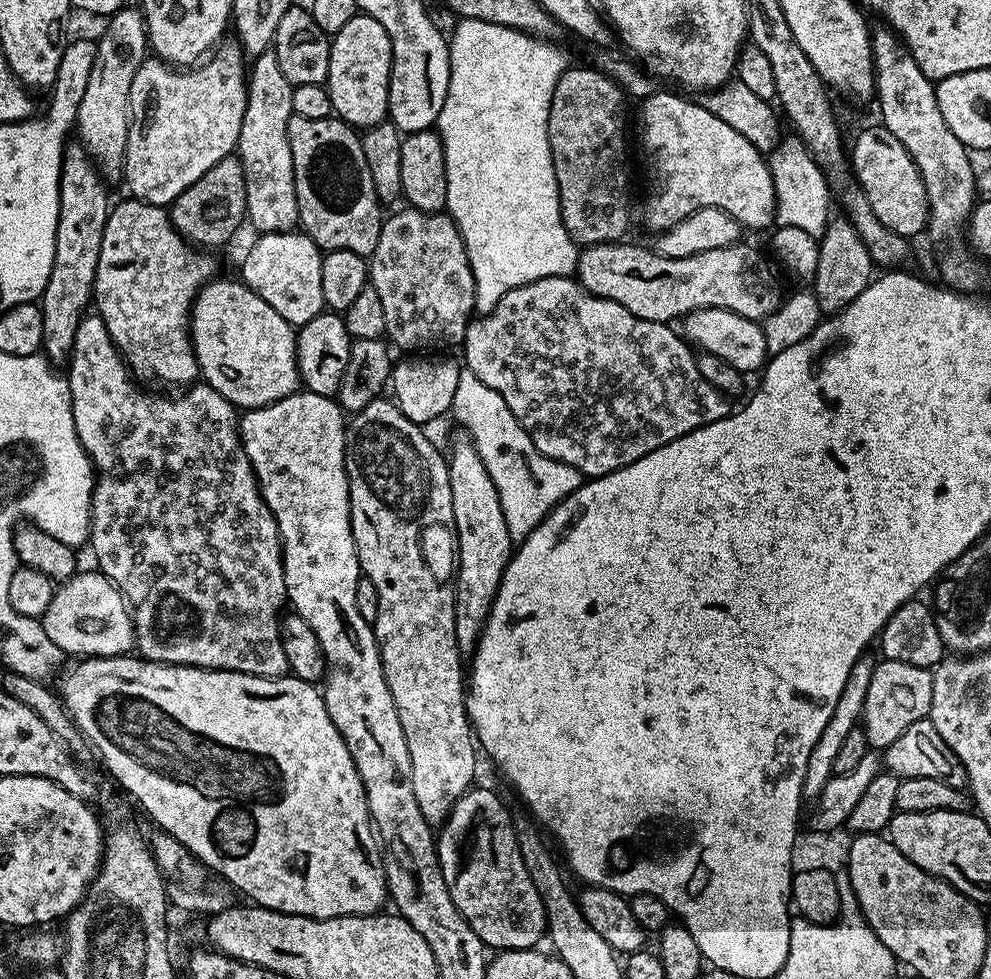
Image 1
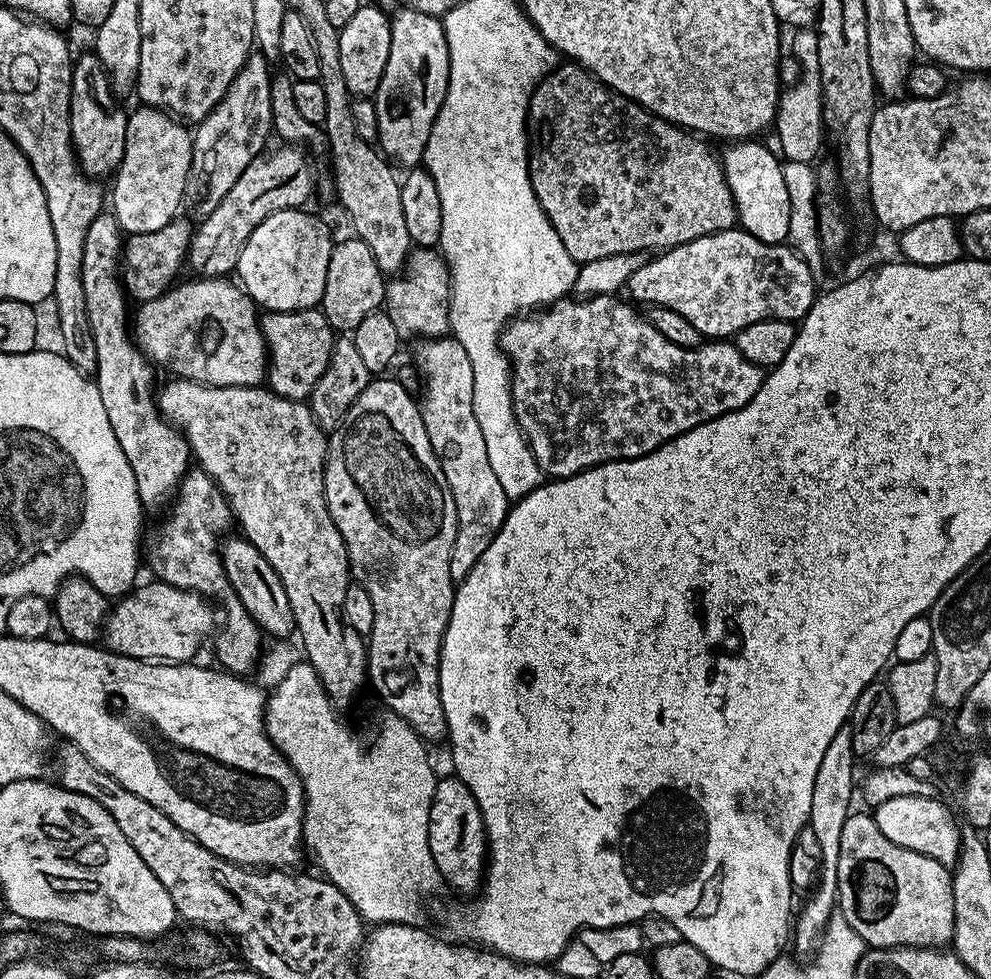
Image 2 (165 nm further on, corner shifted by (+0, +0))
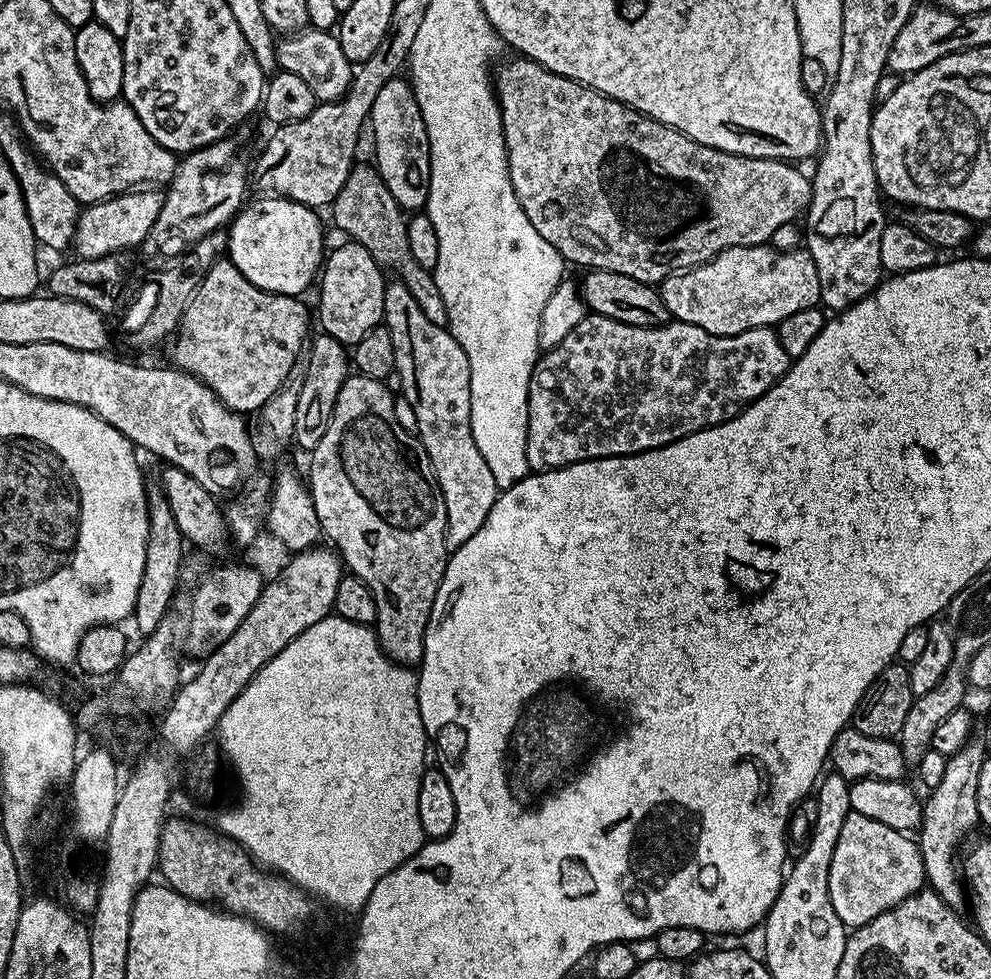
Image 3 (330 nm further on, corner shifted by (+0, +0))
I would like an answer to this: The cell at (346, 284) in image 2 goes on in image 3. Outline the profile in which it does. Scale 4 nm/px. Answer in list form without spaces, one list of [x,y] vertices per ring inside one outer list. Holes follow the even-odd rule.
[[[343,242],[336,249],[327,253],[322,265],[322,271],[318,276],[318,288],[320,284],[320,328],[330,338],[338,338],[345,346],[357,344],[370,330],[381,327],[384,318],[384,290],[386,287],[385,269],[372,257],[366,246]]]

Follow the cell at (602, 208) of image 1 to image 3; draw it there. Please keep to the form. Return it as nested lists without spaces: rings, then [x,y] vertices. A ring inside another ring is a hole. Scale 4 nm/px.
[[[512,59],[516,60],[510,61],[494,76],[494,91],[496,99],[500,101],[504,127],[510,182],[514,186],[514,194],[522,210],[526,210],[526,218],[530,218],[530,226],[534,226],[534,230],[538,230],[538,234],[542,234],[542,238],[546,238],[550,246],[557,248],[569,265],[581,264],[581,269],[584,270],[610,270],[614,274],[626,274],[626,278],[638,278],[638,282],[659,286],[664,283],[666,277],[696,268],[727,248],[768,244],[779,228],[786,227],[791,220],[796,220],[799,216],[801,219],[807,213],[808,203],[812,198],[812,181],[796,169],[799,167],[795,163],[739,156],[726,150],[718,150],[714,146],[702,146],[702,142],[694,142],[694,138],[682,134],[676,128],[658,122],[637,108],[631,108],[630,105],[618,102],[598,90],[587,88],[585,84],[566,78],[562,74],[554,74],[530,59]]]

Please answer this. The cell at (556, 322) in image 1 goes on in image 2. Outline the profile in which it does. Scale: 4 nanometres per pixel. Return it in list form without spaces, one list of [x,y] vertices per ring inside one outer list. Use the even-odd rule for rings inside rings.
[[[589,296],[587,298],[565,298],[549,304],[543,310],[531,314],[521,314],[511,320],[500,333],[500,349],[508,355],[508,363],[512,370],[512,405],[516,421],[524,437],[528,440],[530,450],[543,470],[545,477],[563,478],[576,476],[587,468],[596,468],[599,464],[608,464],[611,460],[633,460],[646,456],[666,442],[702,426],[719,416],[744,408],[746,402],[758,394],[765,373],[754,362],[747,360],[732,342],[704,342],[699,348],[683,348],[670,342],[654,326],[650,326],[647,315],[635,312],[631,303],[623,304],[616,296]]]

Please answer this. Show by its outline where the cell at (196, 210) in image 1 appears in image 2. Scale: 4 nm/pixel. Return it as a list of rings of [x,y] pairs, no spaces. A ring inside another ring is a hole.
[[[177,218],[162,226],[162,230],[150,230],[146,234],[131,234],[122,244],[122,283],[136,302],[153,300],[173,287],[180,267],[185,267],[188,247],[194,231],[193,221]]]

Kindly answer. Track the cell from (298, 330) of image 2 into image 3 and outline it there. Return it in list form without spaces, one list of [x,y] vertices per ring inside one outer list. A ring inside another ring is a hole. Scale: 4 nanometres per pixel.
[[[231,258],[216,260],[189,298],[181,314],[172,344],[171,363],[181,372],[203,380],[207,388],[232,412],[255,414],[286,382],[290,370],[301,359],[309,339],[308,308],[303,299],[262,290],[234,266]]]

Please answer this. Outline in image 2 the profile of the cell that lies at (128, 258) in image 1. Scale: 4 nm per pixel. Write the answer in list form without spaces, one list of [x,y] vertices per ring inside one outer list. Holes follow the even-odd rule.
[[[101,214],[98,218],[94,218],[94,222],[90,222],[90,228],[86,230],[86,240],[84,242],[84,249],[82,250],[82,291],[86,294],[86,314],[90,322],[90,330],[94,338],[94,346],[96,347],[96,371],[94,379],[98,386],[98,394],[102,394],[102,407],[106,409],[106,419],[110,422],[111,428],[114,430],[114,438],[118,438],[118,446],[122,446],[122,454],[126,454],[126,462],[130,462],[130,470],[134,470],[134,482],[138,486],[138,498],[141,505],[145,509],[158,508],[163,503],[164,505],[175,495],[177,488],[180,486],[180,479],[185,472],[190,468],[190,449],[188,440],[185,439],[183,432],[179,428],[173,428],[163,416],[160,415],[157,397],[154,395],[154,388],[152,392],[152,371],[154,365],[143,352],[140,351],[133,333],[130,331],[130,310],[128,314],[128,304],[130,305],[129,297],[126,295],[126,289],[121,280],[122,272],[122,233],[120,226],[116,222],[115,216],[111,214]]]

